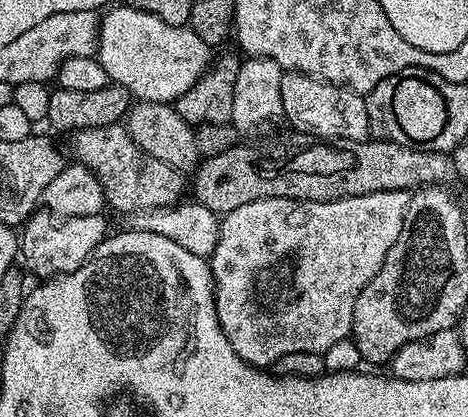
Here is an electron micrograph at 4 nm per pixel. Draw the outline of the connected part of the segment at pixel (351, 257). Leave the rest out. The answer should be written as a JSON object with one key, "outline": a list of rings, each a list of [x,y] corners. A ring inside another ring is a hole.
{"outline":[[[382,191],[381,193],[369,193],[361,197],[349,197],[338,199],[328,203],[314,203],[304,199],[262,199],[261,201],[249,201],[249,205],[241,205],[241,209],[233,209],[222,216],[219,225],[219,240],[209,257],[211,276],[215,282],[215,312],[219,318],[221,329],[233,345],[237,357],[241,357],[251,367],[271,369],[278,364],[281,357],[289,353],[313,353],[323,355],[330,347],[335,347],[344,338],[350,336],[353,325],[353,305],[357,305],[357,297],[369,281],[381,269],[385,257],[389,257],[389,249],[393,249],[393,241],[401,237],[401,225],[405,221],[407,206],[411,195],[407,191]]]}

